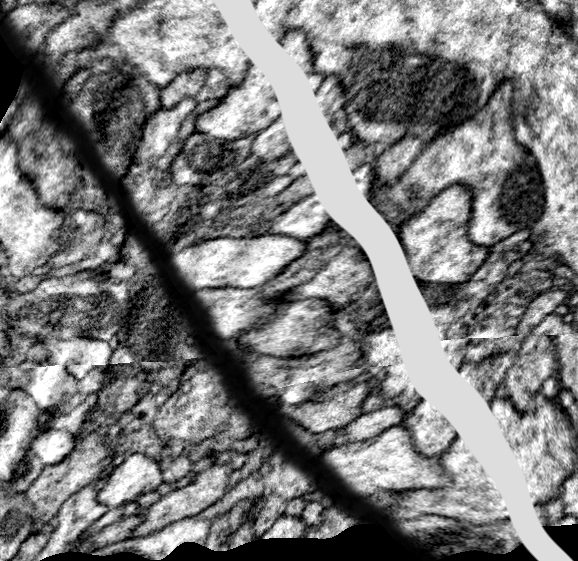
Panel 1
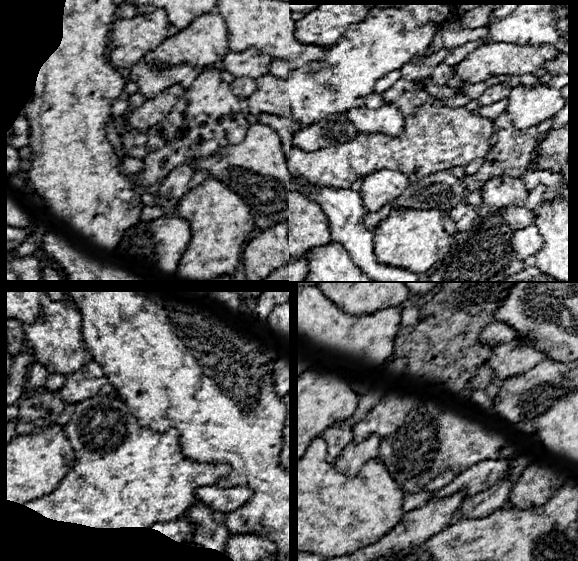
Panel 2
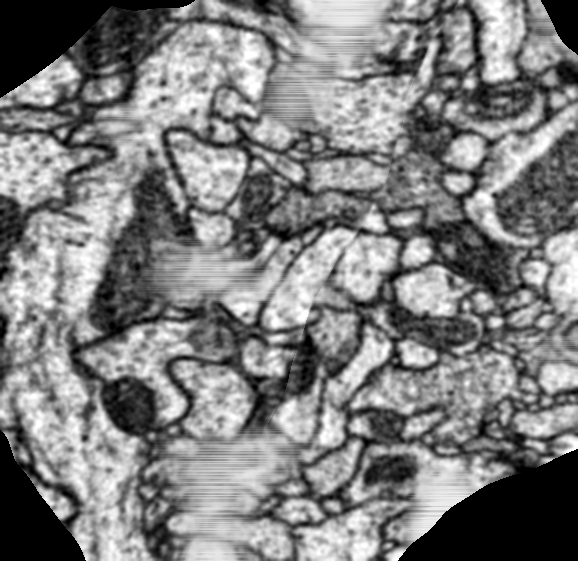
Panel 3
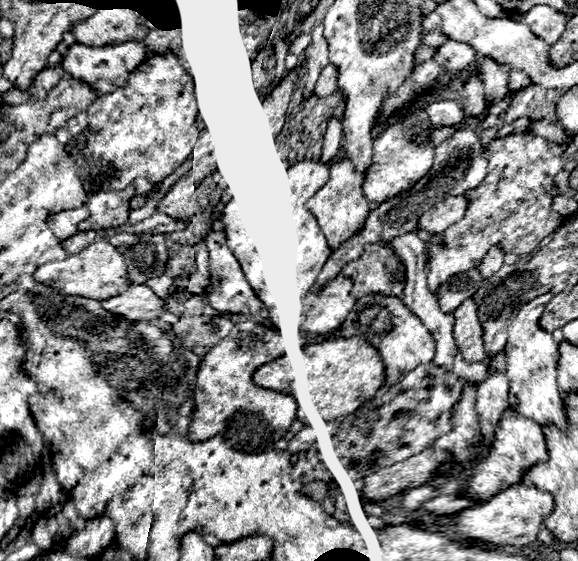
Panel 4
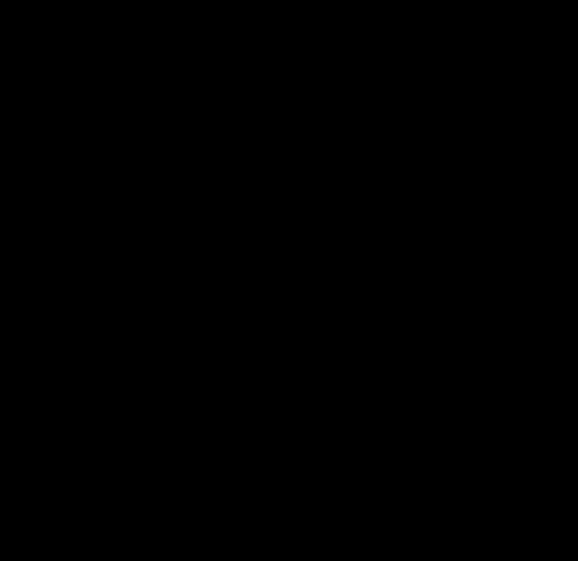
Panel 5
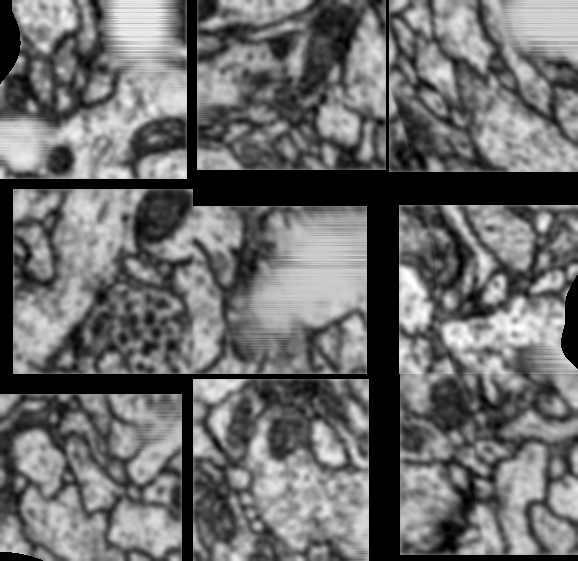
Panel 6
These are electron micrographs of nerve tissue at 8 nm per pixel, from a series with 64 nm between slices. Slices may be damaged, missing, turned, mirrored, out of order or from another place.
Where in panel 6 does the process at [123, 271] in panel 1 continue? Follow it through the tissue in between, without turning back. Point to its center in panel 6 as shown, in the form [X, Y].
[494, 293]

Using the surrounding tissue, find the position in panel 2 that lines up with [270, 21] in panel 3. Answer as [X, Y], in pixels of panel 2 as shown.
[417, 535]

